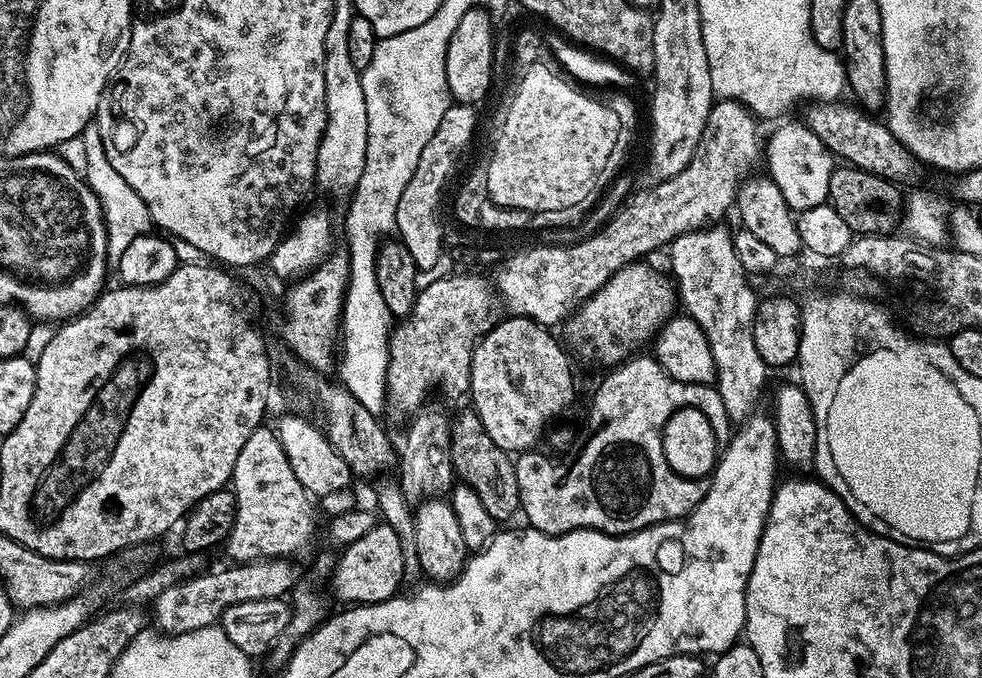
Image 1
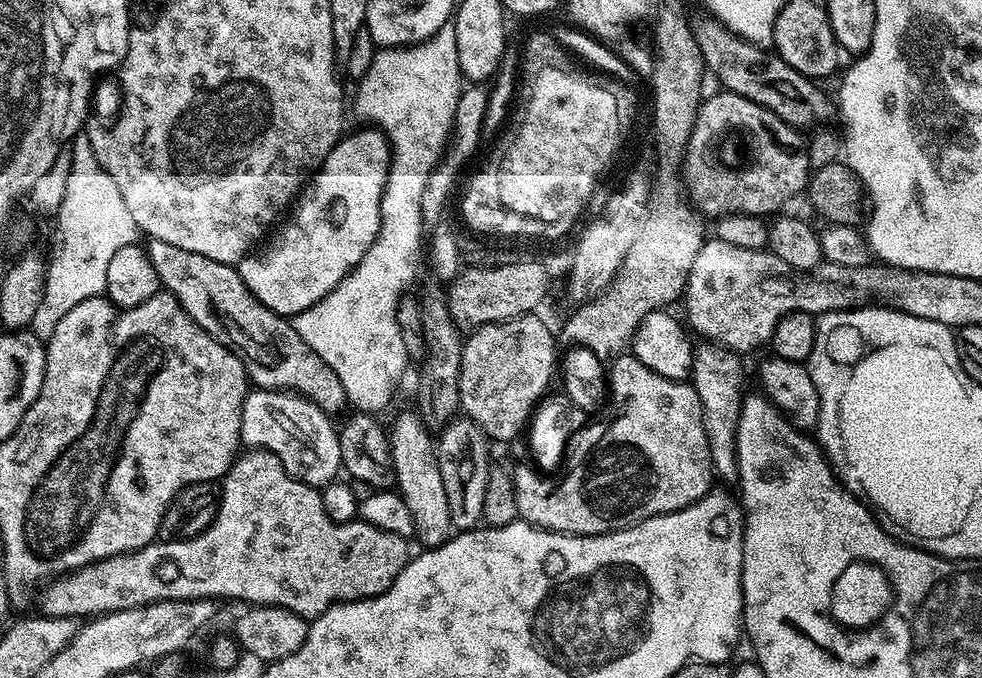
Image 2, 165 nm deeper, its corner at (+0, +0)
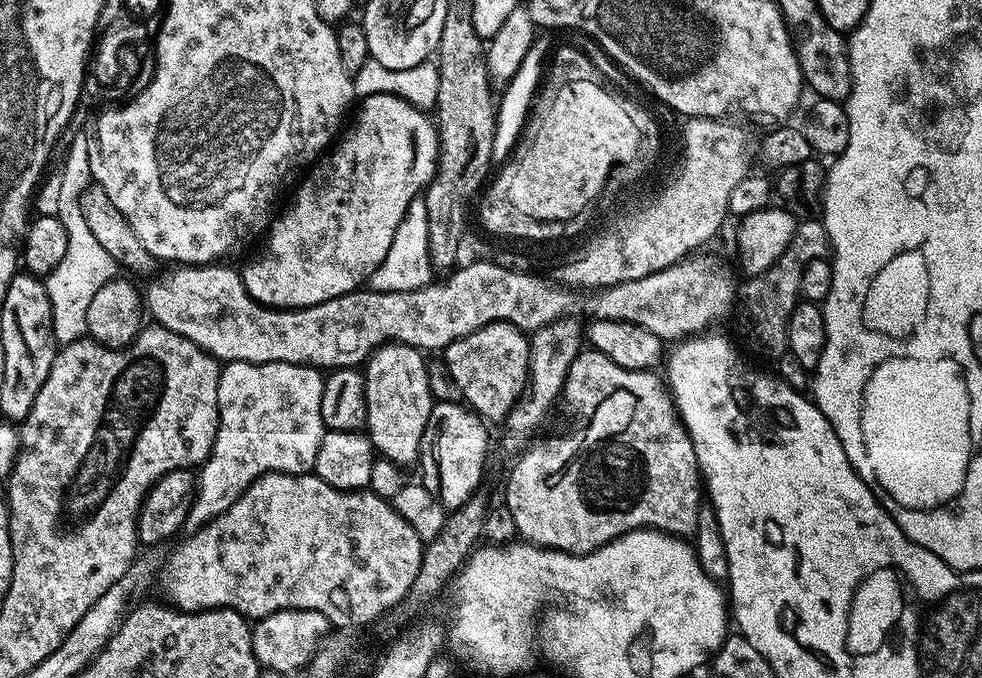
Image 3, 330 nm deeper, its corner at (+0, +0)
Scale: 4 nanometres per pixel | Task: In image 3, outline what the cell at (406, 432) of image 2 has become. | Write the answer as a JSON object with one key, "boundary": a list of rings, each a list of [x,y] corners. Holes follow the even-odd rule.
{"boundary":[[[389,342],[376,349],[363,365],[364,397],[366,398],[366,435],[372,447],[383,459],[401,466],[415,465],[420,459],[420,443],[430,418],[434,403],[430,386],[427,385],[428,364],[421,349],[411,348],[405,344]]]}

